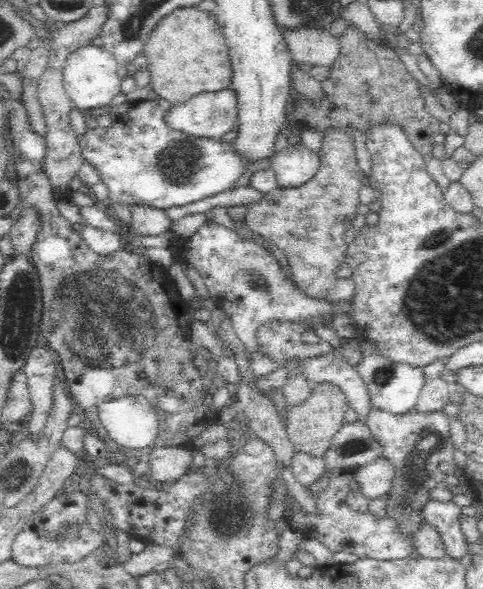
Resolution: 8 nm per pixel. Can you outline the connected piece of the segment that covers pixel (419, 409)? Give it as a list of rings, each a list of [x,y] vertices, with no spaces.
[[[440,376],[434,379],[426,378],[412,411],[418,415],[442,411],[448,404],[452,391],[453,385]]]

